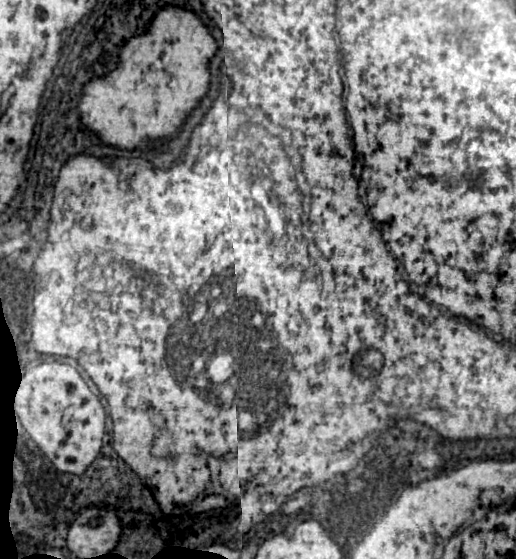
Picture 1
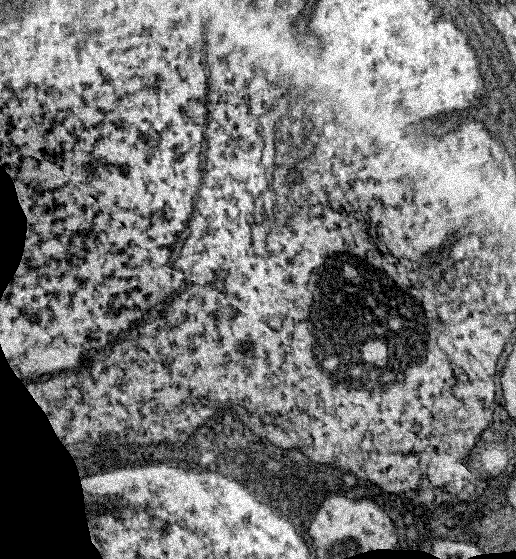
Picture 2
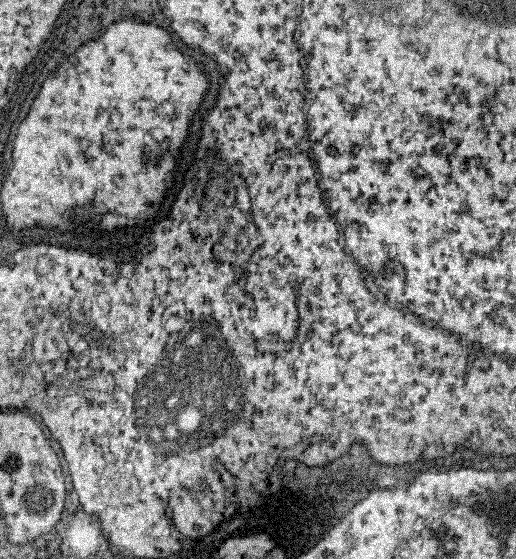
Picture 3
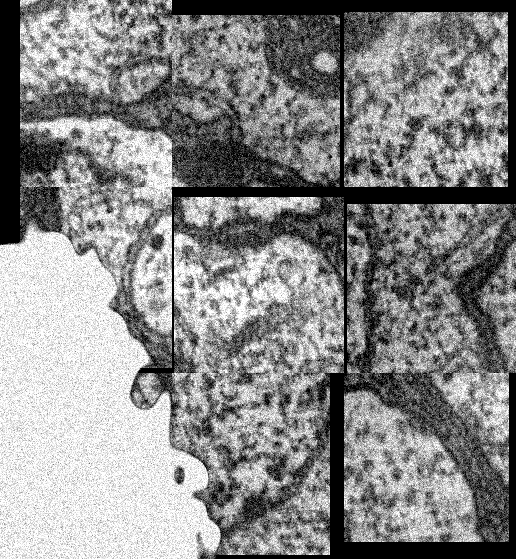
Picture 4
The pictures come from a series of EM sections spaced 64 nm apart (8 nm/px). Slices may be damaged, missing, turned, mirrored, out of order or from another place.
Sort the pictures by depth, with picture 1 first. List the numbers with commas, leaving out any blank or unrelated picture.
1, 2, 4, 3

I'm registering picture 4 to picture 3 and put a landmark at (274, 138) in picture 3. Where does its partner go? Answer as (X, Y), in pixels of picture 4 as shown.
(400, 352)

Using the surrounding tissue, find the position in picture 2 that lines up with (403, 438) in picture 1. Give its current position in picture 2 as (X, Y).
(224, 428)

